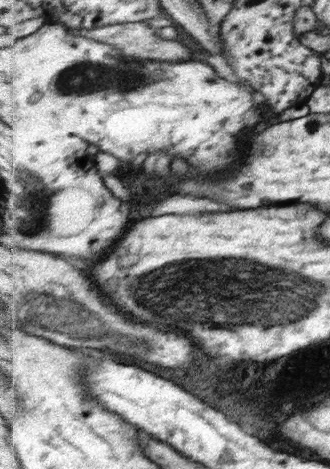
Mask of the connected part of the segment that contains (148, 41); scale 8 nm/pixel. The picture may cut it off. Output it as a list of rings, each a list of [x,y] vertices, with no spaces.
[[[146,22],[111,24],[102,28],[70,30],[72,34],[85,36],[119,48],[127,57],[153,61],[174,62],[192,60],[192,49],[178,40],[166,40],[159,35],[157,28]]]

